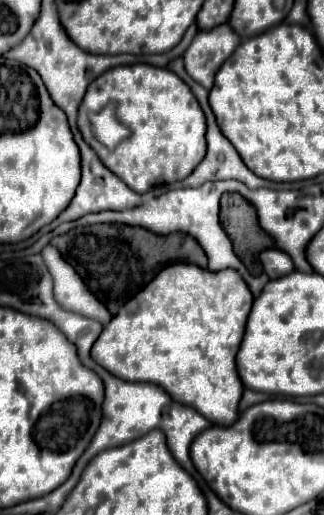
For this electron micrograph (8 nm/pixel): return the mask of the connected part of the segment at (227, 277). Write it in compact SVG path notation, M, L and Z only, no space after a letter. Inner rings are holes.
M171 264L119 308L113 320L99 334L91 356L117 378L155 382L177 402L199 410L213 424L231 426L239 418L239 400L245 390L237 374L235 356L245 334L251 306L253 294L235 268L209 272L193 264Z

